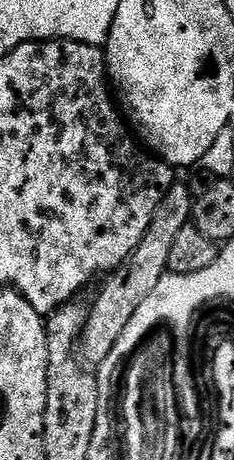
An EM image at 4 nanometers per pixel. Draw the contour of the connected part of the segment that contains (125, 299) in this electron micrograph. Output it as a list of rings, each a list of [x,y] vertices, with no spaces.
[[[188,185],[170,186],[165,191],[159,208],[155,208],[151,228],[147,228],[147,236],[139,240],[139,248],[135,248],[135,252],[131,252],[128,260],[100,283],[101,291],[98,292],[93,307],[91,305],[88,307],[85,327],[81,329],[79,339],[80,357],[90,367],[99,367],[103,360],[107,360],[107,356],[111,356],[111,348],[115,348],[119,336],[123,336],[123,328],[131,324],[131,316],[135,316],[135,308],[139,308],[139,304],[143,304],[143,300],[151,296],[155,284],[159,284],[159,280],[168,271],[172,244],[181,229],[190,225],[194,201]]]

